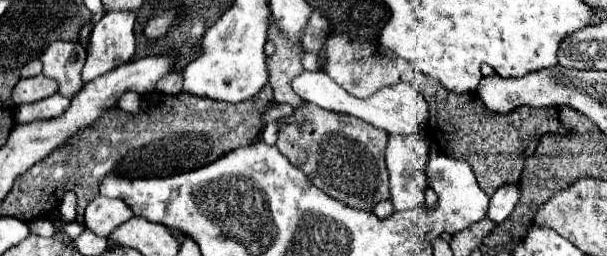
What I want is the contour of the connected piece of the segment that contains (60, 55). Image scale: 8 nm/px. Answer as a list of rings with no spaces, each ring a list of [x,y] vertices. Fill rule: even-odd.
[[[53,41],[41,55],[43,75],[55,77],[61,95],[73,97],[83,87],[81,67],[85,63],[85,55],[87,53],[79,43],[67,41]]]

